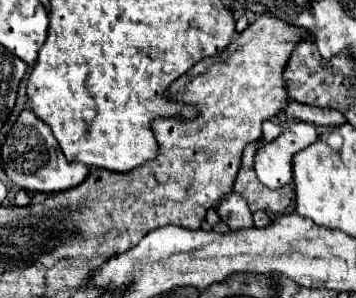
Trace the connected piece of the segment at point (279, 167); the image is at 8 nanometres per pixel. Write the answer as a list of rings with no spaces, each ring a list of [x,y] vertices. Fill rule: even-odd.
[[[293,122],[275,140],[267,142],[255,156],[257,178],[267,188],[281,188],[293,180],[293,156],[317,142],[319,134],[313,124]]]

